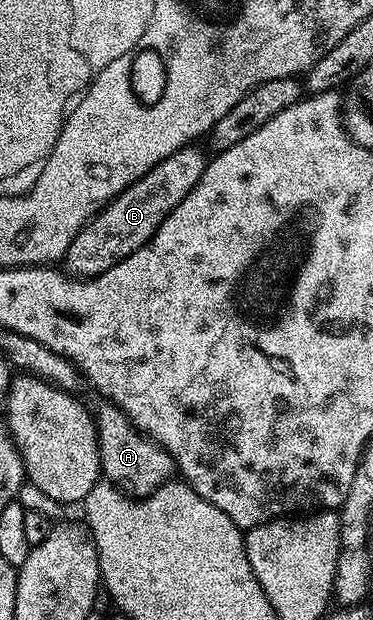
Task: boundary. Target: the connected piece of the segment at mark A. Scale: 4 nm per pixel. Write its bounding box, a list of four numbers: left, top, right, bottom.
[93,400,176,500]

